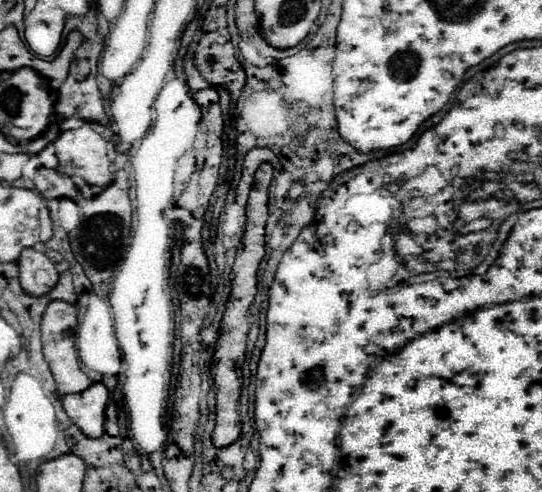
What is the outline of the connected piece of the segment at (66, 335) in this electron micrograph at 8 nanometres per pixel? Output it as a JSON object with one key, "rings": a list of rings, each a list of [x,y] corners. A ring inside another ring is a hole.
{"rings":[[[54,300],[54,302],[48,304],[48,308],[46,308],[44,316],[42,316],[42,324],[40,324],[44,358],[50,364],[50,370],[56,382],[57,393],[61,399],[66,394],[82,392],[82,390],[86,390],[92,384],[92,380],[80,370],[80,364],[78,364],[78,356],[76,356],[76,348],[74,348],[76,322],[78,322],[76,320],[76,306],[72,306],[68,302]]]}

